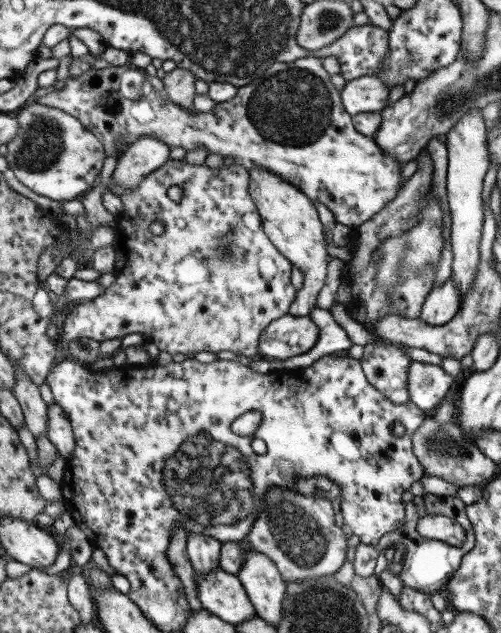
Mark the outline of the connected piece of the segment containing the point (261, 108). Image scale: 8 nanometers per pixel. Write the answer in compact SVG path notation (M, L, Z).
M309 56L287 64L272 63L253 82L239 87L231 99L215 104L209 112L177 105L166 96L162 81L147 75L151 91L137 100L126 99L119 94L119 79L126 69L133 68L128 61L102 70L90 67L75 79L67 77L63 87L42 95L38 102L76 117L83 127L101 141L105 155L117 157L117 148L126 149L139 136L153 136L156 140L165 142L170 149L183 147L186 152L203 146L207 149L207 155L219 153L223 158L229 156L233 159L233 164L242 165L247 171L261 167L277 174L281 180L289 182L304 193L312 203L314 200L323 203L331 211L336 223L358 227L381 211L397 195L401 175L391 156L376 146L372 138L355 131L350 115L341 103L340 93L330 83L323 63L326 61Z

